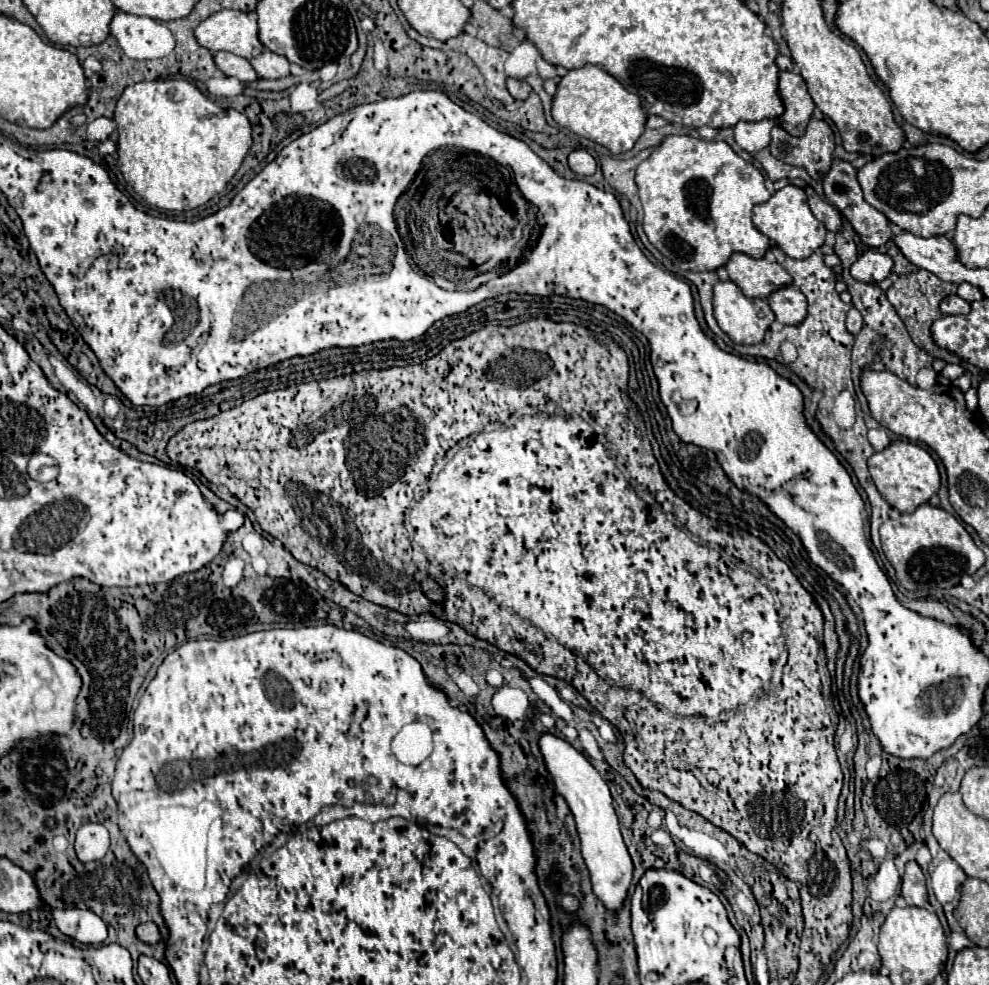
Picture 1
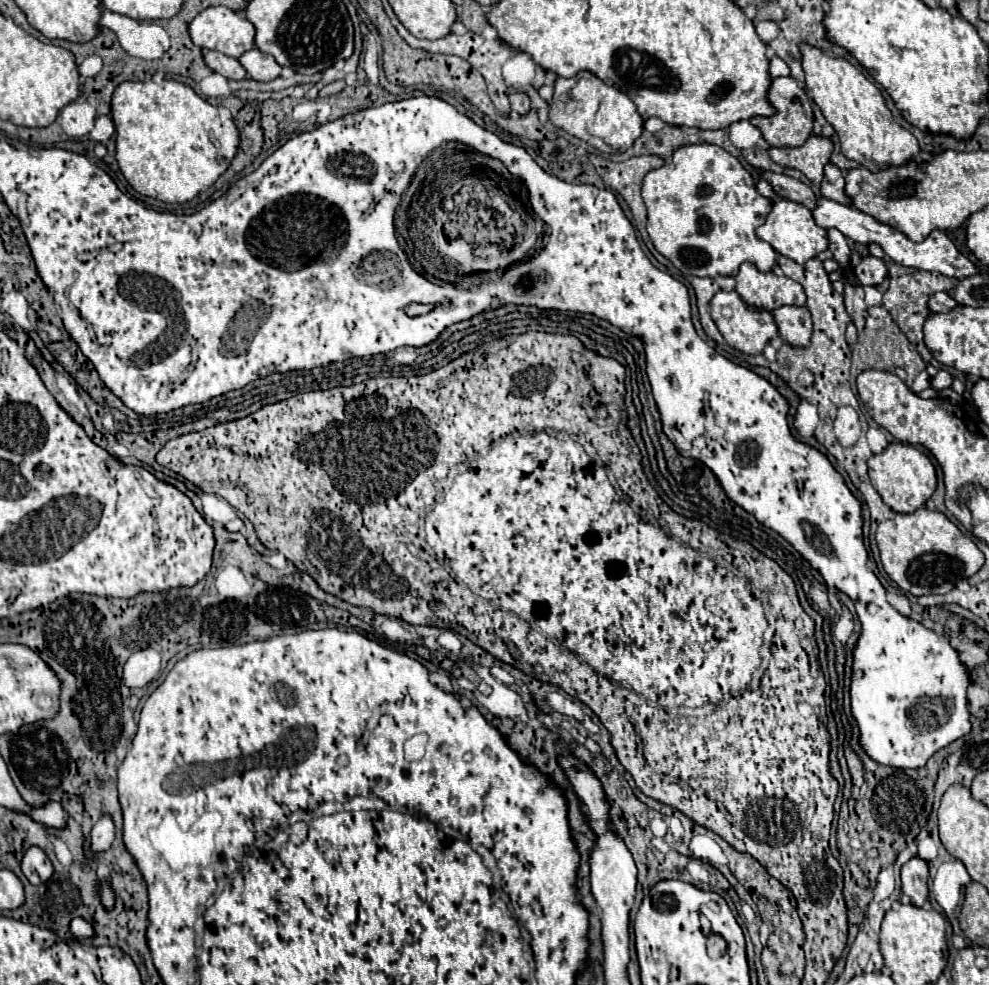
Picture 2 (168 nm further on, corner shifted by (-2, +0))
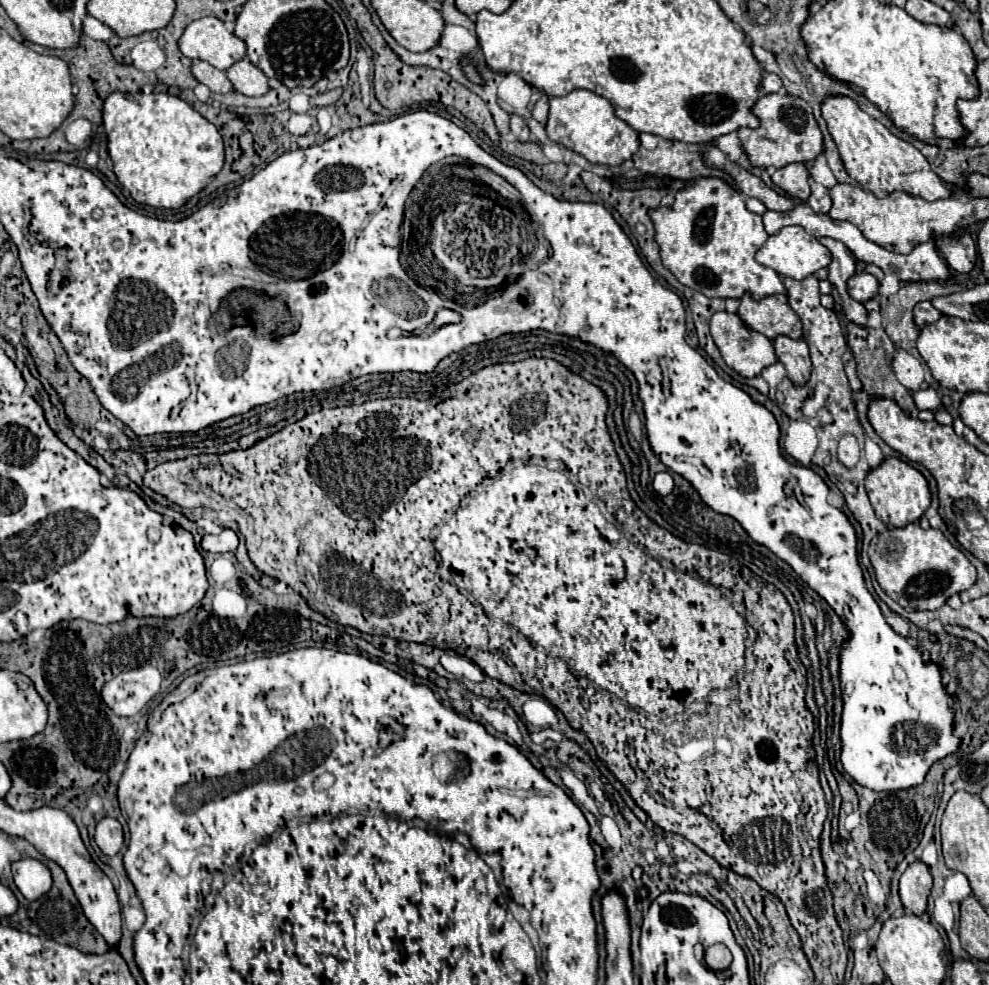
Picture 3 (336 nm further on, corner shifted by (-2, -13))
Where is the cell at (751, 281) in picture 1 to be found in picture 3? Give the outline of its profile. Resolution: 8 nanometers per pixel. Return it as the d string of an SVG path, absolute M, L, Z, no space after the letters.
M750 292L740 298L738 316L748 324L748 328L762 332L770 340L778 334L786 334L790 338L802 336L802 320L790 308L786 296L766 296L762 300L754 300Z

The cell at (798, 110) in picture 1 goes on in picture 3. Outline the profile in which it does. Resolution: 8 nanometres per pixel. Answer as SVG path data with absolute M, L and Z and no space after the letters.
M764 94L752 112L760 118L760 126L756 130L738 130L744 152L748 154L752 166L782 168L792 162L812 162L822 152L822 132L812 116L812 108L802 98L790 94Z

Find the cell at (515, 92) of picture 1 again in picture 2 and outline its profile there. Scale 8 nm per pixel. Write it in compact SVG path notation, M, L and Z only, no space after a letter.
M510 93L510 105L520 115L526 115L530 111L530 99L524 93Z

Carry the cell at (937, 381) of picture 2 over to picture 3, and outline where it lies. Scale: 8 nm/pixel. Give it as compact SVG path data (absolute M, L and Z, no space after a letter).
M934 388L918 390L912 396L914 396L914 402L916 402L918 410L938 410L942 406L942 400L940 400L940 396Z

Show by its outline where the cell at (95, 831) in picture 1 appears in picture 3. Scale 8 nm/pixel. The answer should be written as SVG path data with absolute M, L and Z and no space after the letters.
M104 818L98 822L96 826L96 834L94 840L98 844L98 848L106 854L106 856L114 856L122 844L124 844L124 834L122 834L122 826L118 820L114 818Z

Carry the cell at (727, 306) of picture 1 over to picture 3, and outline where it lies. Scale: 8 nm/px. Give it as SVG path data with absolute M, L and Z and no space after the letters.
M716 312L710 320L710 334L724 358L724 362L734 368L738 374L752 378L758 376L766 366L776 362L776 352L772 346L772 340L766 338L764 334L748 328L742 318L738 314L730 314L730 312Z

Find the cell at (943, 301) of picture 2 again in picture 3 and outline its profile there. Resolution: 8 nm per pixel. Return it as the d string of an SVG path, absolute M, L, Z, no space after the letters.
M918 302L914 308L914 322L920 328L926 324L934 324L940 316L942 316L942 312L938 312L930 302Z

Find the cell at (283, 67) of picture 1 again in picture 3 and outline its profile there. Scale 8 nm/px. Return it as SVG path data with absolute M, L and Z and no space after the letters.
M248 58L232 64L226 70L226 74L230 76L234 90L242 92L244 96L264 96L270 90L266 74L260 68L256 68L254 64L250 64Z

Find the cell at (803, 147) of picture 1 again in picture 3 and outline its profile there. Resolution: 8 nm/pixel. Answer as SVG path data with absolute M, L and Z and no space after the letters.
M804 162L778 168L772 174L772 182L800 200L808 200L810 196L810 168Z

